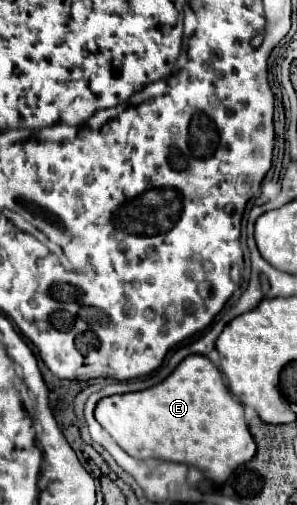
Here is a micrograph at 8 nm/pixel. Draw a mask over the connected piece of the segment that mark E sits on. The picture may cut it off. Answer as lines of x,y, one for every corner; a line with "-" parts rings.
200,354
184,358
164,382
152,388
100,400
94,414
100,426
130,456
196,466
214,482
224,482
232,470
256,452
244,420
244,406
230,394
220,370

